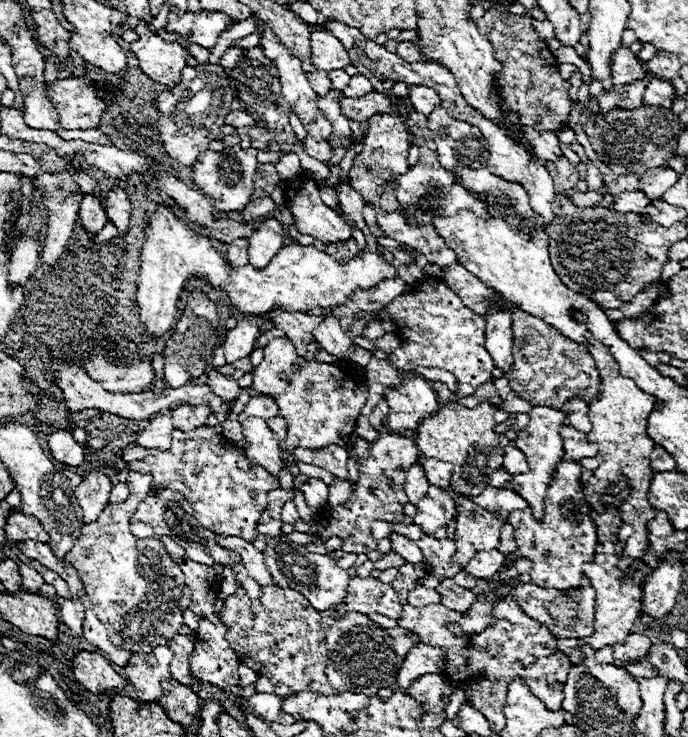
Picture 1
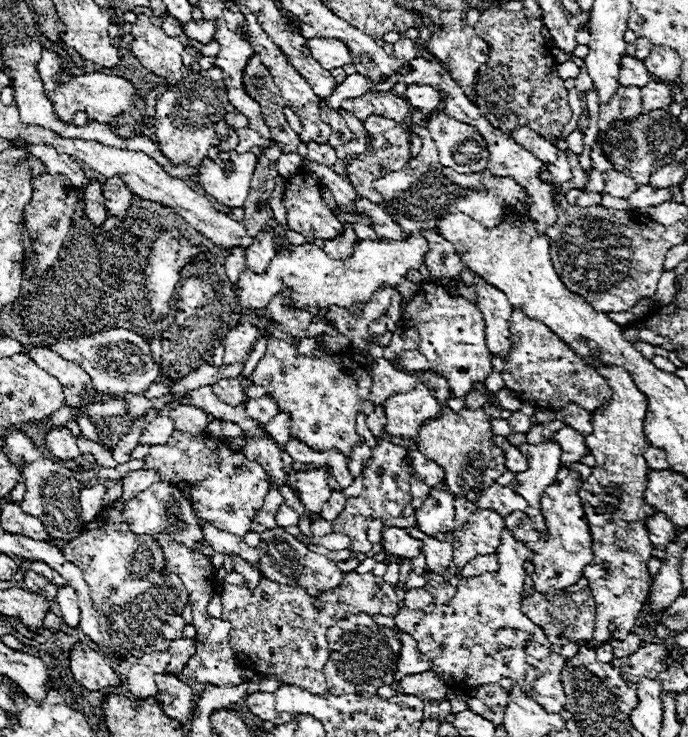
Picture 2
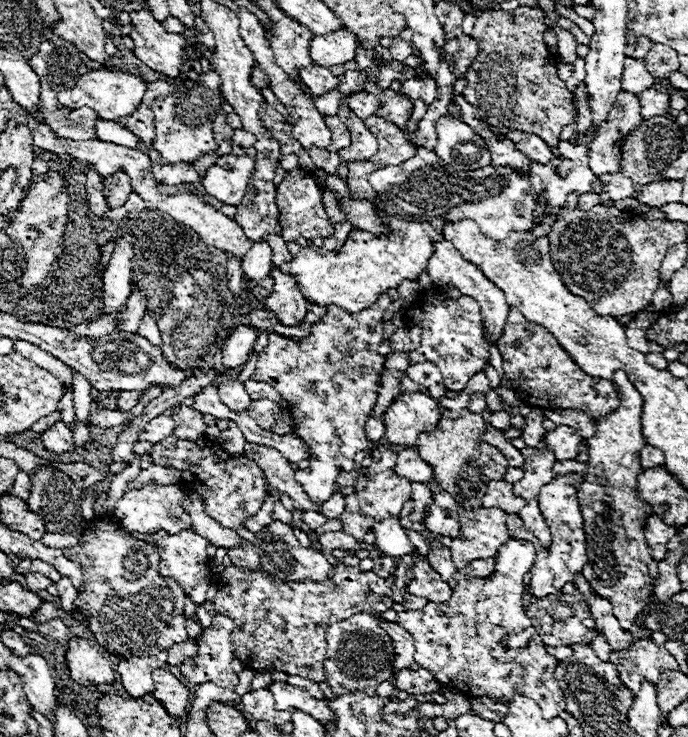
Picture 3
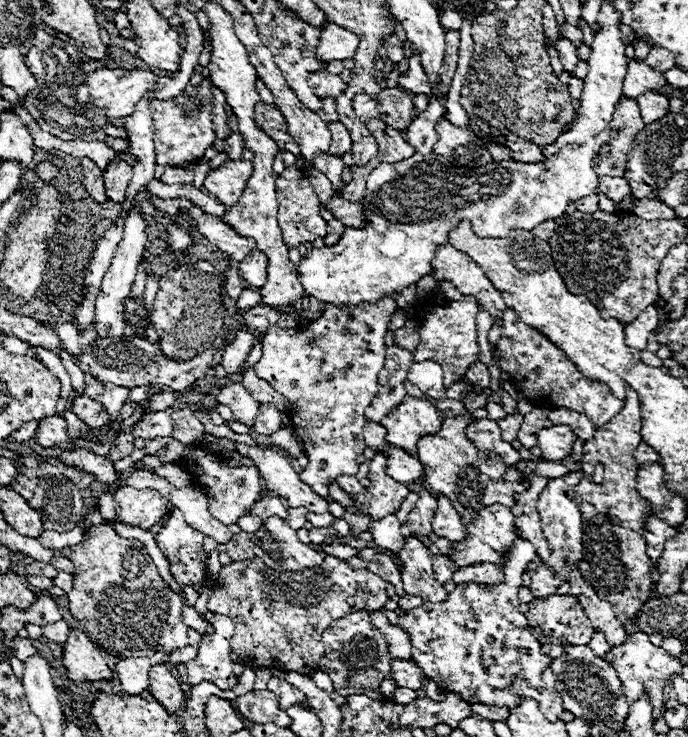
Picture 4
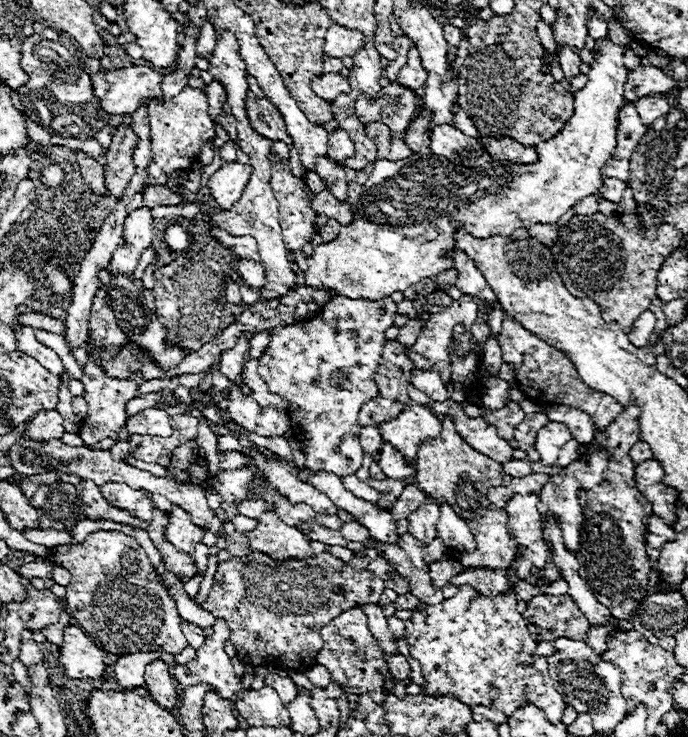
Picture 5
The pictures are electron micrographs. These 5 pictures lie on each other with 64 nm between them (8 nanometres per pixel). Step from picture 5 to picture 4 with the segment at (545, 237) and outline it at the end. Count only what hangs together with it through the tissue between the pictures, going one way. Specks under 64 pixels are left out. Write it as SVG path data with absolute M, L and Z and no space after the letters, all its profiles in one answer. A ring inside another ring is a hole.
M548 220L546 224L538 224L536 228L532 228L532 234L536 236L536 238L542 238L542 240L550 240L550 236L552 236L552 232L556 230L556 220Z

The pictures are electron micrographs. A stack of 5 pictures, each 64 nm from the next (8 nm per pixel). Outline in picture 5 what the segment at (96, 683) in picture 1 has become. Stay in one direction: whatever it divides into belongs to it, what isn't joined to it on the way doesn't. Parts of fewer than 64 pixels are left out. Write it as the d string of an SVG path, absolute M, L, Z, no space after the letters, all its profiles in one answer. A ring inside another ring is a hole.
M66 626L64 642L60 646L60 664L66 668L70 678L86 680L100 678L106 672L100 648L78 628Z

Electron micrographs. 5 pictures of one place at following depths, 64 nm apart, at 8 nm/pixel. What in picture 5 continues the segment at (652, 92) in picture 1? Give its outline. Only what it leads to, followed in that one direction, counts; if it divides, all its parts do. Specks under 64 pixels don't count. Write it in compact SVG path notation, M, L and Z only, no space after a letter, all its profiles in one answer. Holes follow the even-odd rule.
M644 96L636 100L636 110L638 110L642 124L650 126L656 118L670 112L670 104L664 100L664 96Z

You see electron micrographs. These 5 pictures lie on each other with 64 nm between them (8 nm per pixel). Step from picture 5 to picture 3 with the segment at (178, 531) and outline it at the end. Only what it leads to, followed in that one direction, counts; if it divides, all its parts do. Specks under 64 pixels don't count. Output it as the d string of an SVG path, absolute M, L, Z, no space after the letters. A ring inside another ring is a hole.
M156 532L154 542L160 548L160 556L162 556L160 574L176 578L178 584L184 588L184 592L196 602L196 606L204 604L208 586L212 582L212 568L208 564L208 554L206 554L208 542L202 536L198 536L196 532L180 532L174 536L168 532Z

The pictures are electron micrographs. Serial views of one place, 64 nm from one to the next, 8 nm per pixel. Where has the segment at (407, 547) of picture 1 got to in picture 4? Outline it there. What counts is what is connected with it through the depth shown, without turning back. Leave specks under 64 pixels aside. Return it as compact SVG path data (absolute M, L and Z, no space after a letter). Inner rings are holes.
M394 514L372 522L370 534L374 538L374 544L386 552L398 554L406 546L406 538L400 534L400 526L402 522Z

